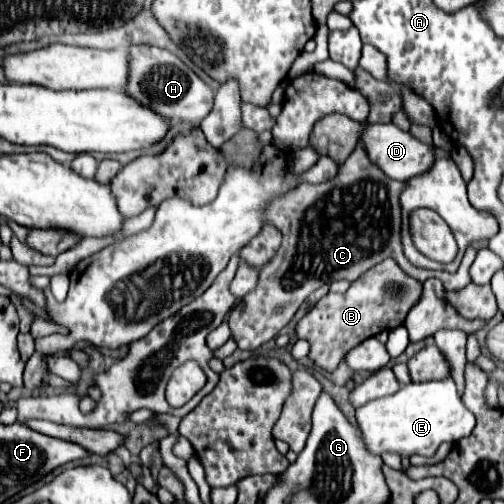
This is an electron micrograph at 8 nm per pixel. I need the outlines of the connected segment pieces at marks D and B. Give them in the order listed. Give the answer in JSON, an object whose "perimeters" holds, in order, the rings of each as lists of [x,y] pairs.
{"perimeters":[[[[387,123],[387,125],[365,125],[363,135],[361,135],[367,155],[373,163],[377,163],[391,179],[397,181],[409,181],[411,177],[427,173],[435,165],[435,147],[419,141],[413,137],[409,131],[401,131],[397,125]]],[[[385,259],[363,273],[345,295],[327,293],[323,299],[319,299],[317,305],[299,321],[297,337],[311,343],[309,357],[315,361],[315,365],[333,371],[343,355],[361,341],[403,325],[409,309],[419,301],[419,297],[421,283],[405,275],[393,259]]]]}

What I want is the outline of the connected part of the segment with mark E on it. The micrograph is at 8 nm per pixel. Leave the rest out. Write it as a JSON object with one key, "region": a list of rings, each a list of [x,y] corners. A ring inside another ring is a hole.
{"region":[[[451,377],[425,383],[409,383],[395,395],[373,399],[357,407],[357,423],[369,451],[381,455],[385,451],[399,453],[401,457],[425,455],[431,457],[441,443],[455,443],[469,437],[475,427],[475,415],[463,405],[459,389]]]}

